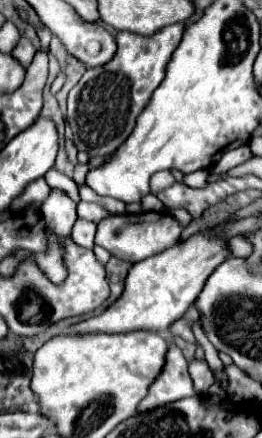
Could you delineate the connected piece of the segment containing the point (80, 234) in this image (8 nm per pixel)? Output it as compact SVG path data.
M78 219L76 227L72 229L72 241L86 249L94 249L94 233L96 233L96 223Z

